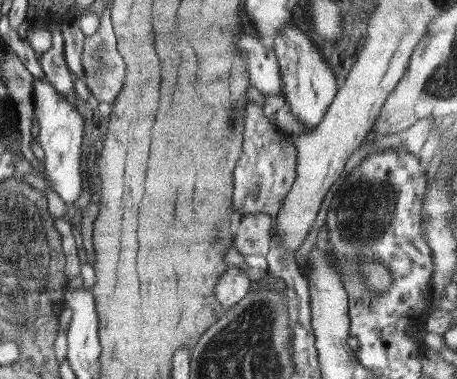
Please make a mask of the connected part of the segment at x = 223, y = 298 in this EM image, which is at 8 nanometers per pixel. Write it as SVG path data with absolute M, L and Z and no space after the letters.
M229 267L215 285L215 296L222 304L221 310L229 310L250 290L251 281L248 274L239 267Z

